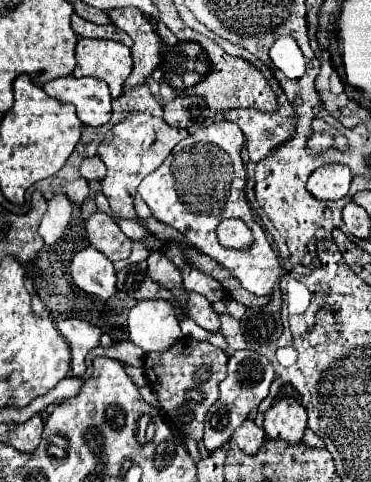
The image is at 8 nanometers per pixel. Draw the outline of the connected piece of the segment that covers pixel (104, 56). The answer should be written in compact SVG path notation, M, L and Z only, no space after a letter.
M78 37L74 77L96 77L108 83L112 97L122 93L124 81L132 71L130 49L118 41Z

